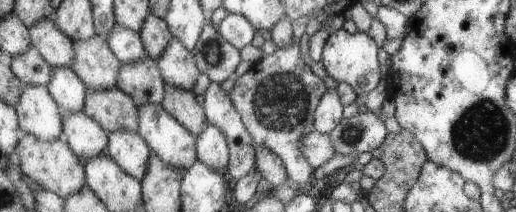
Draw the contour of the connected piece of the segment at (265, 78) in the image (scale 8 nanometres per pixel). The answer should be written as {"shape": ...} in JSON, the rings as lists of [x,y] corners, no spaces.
{"shape":[[[297,44],[278,48],[272,55],[264,56],[252,65],[247,74],[242,75],[229,92],[234,108],[238,111],[244,126],[251,134],[253,145],[265,146],[275,152],[285,168],[288,184],[297,188],[309,188],[314,169],[303,154],[303,140],[315,132],[314,117],[321,98],[327,91],[320,77],[317,77],[300,57],[300,47]]]}

